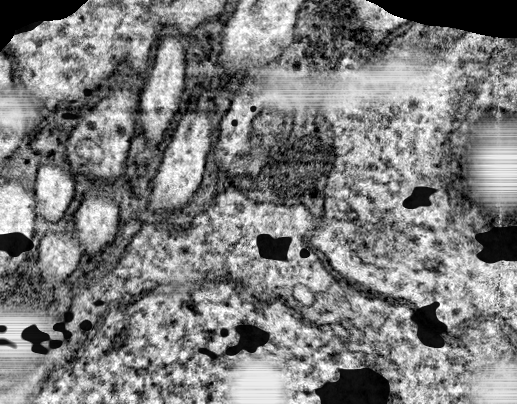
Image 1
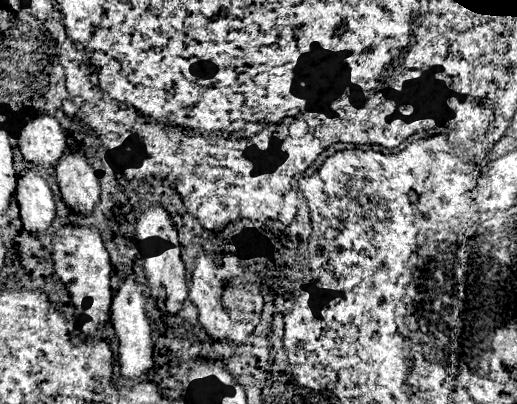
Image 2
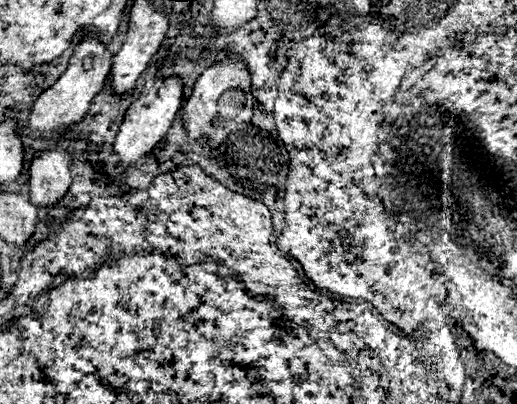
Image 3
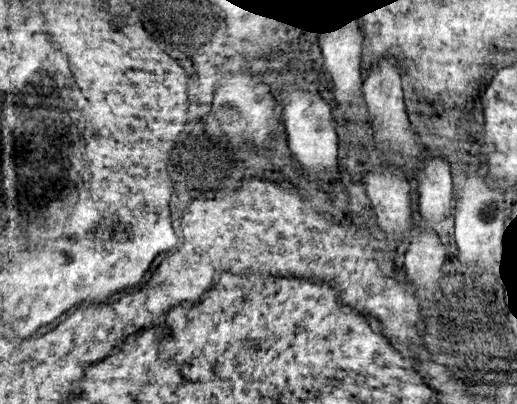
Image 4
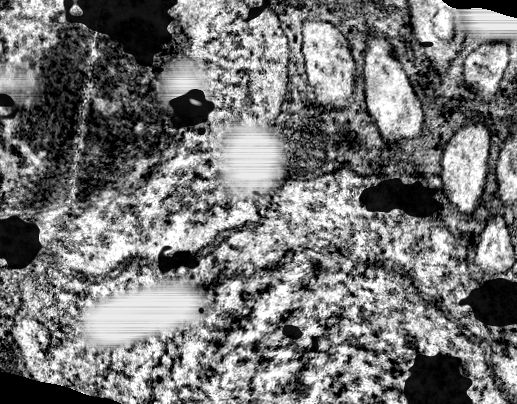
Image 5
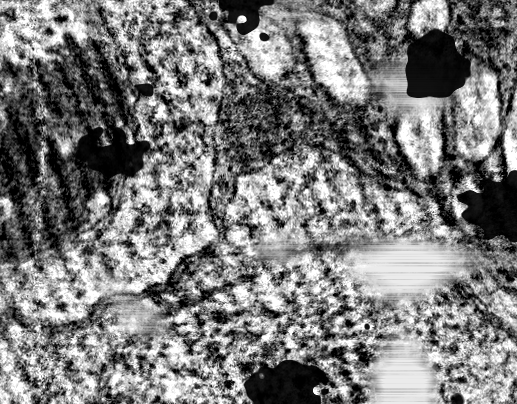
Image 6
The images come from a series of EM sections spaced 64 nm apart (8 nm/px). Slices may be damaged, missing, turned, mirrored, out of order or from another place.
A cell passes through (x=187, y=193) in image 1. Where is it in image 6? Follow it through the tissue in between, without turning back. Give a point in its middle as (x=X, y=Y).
(x=336, y=70)

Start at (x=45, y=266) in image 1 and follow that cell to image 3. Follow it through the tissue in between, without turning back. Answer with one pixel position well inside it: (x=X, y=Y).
(x=13, y=215)

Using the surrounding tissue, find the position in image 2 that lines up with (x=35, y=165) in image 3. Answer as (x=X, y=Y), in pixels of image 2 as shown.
(x=69, y=206)

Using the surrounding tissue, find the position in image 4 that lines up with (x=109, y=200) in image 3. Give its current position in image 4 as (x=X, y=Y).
(x=342, y=231)

